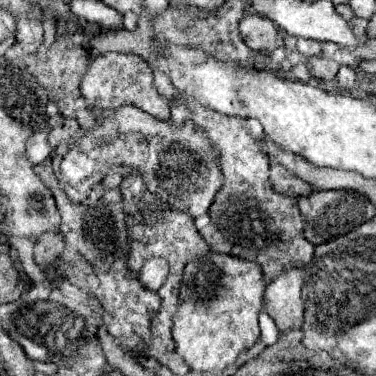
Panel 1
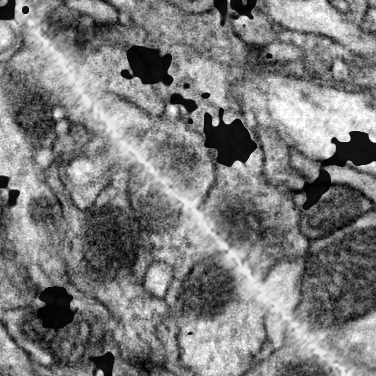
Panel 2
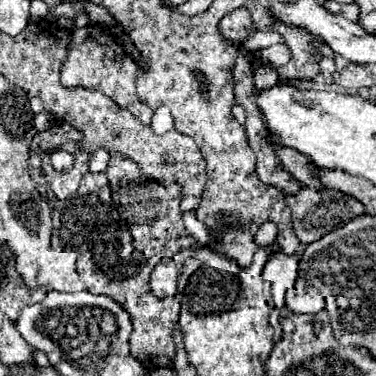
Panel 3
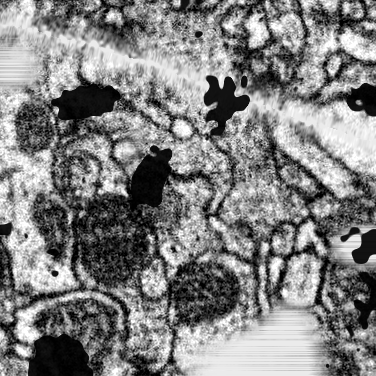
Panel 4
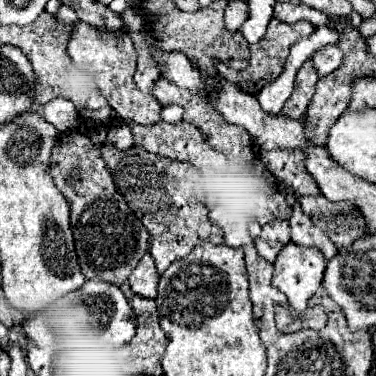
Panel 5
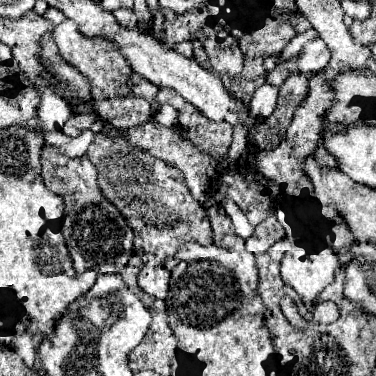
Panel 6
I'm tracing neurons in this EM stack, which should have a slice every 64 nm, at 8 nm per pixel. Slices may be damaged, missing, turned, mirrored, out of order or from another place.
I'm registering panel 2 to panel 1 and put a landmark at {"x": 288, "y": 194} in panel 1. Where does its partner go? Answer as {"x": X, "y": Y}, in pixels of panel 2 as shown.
{"x": 282, "y": 188}

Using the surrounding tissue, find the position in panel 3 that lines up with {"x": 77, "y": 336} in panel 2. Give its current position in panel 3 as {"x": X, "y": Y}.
{"x": 86, "y": 333}

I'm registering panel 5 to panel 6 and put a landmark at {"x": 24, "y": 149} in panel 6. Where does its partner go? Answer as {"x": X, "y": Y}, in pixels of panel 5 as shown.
{"x": 34, "y": 148}

